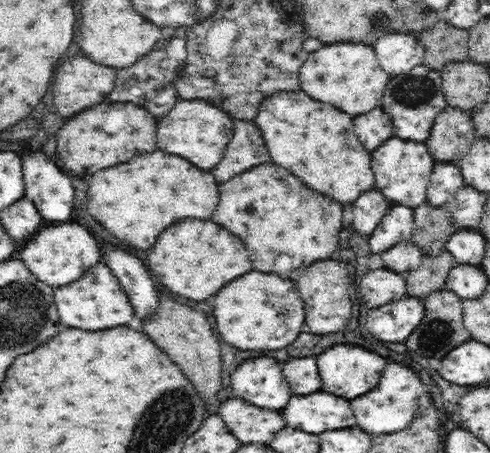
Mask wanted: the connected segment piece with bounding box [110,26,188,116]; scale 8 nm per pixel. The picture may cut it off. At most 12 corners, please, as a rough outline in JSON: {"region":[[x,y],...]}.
{"region":[[186,26],[161,27],[150,54],[118,70],[112,102],[166,116],[180,100]]}

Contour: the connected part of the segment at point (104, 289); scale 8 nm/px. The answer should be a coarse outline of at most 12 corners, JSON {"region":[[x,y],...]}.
{"region":[[104,264],[60,286],[62,324],[82,330],[124,326],[128,296]]}

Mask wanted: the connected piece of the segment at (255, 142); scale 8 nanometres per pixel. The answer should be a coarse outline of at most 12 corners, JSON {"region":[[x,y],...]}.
{"region":[[234,120],[218,182],[270,162],[262,133],[252,121]]}

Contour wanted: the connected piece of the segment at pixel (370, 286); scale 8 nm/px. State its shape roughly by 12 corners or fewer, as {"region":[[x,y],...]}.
{"region":[[368,272],[360,294],[368,306],[407,296],[405,275]]}

